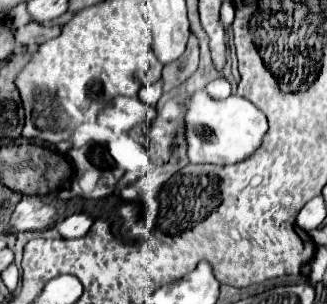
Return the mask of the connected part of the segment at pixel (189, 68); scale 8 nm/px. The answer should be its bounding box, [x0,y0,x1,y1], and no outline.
[163,37,199,81]

